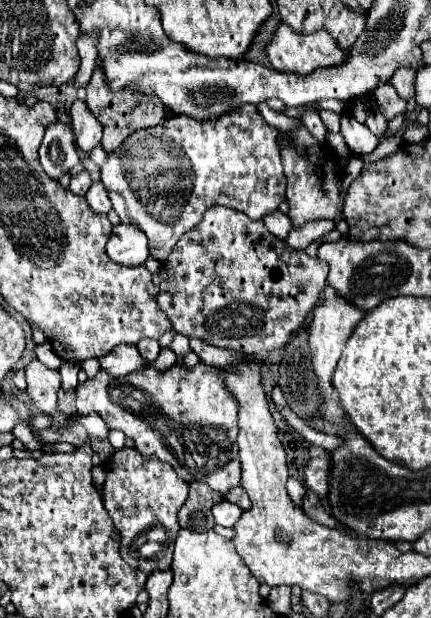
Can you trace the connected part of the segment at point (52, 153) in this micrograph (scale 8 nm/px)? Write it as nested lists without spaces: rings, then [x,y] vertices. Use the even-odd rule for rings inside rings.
[[[57,123],[47,127],[45,139],[39,147],[39,161],[51,179],[59,179],[79,163],[79,153],[69,125]]]

